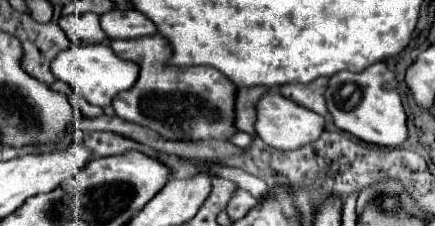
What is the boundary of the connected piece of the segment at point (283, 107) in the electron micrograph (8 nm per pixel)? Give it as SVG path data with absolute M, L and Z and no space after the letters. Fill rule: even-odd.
M267 92L257 104L257 122L255 122L257 136L263 138L265 144L279 150L295 150L309 142L315 142L315 138L319 138L321 132L325 130L325 124L327 120L321 114L299 106L277 92Z

